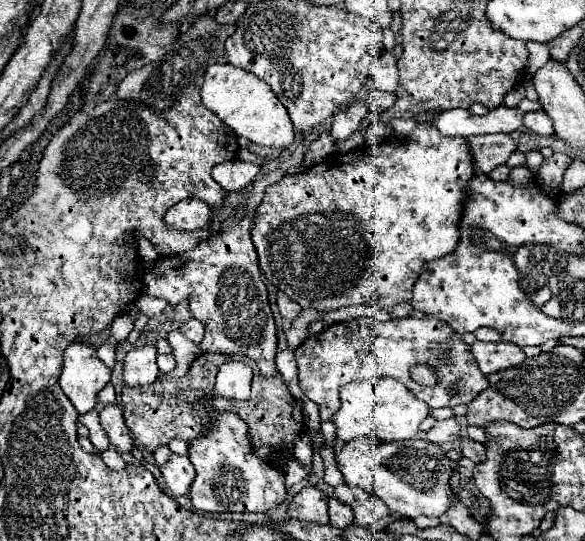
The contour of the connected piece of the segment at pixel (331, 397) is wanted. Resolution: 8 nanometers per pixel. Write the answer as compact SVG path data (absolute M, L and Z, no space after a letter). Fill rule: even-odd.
M430 315L424 319L390 319L386 323L370 317L334 323L322 333L308 337L296 349L294 357L298 363L300 389L318 405L322 421L328 421L340 409L340 387L352 381L394 377L430 409L470 403L488 385L486 375L472 357L470 345L464 343L460 333L456 333L446 321L438 321ZM416 365L428 365L430 369L436 369L436 385L430 387L416 383L410 375L410 369Z

